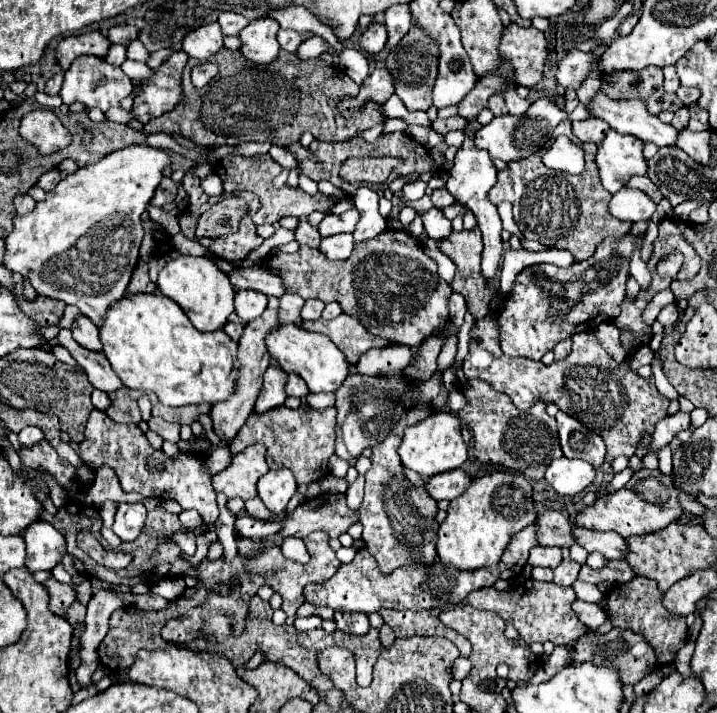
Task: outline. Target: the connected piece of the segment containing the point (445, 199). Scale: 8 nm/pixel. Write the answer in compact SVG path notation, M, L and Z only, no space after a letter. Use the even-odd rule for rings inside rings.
M440 188L440 190L434 190L430 198L432 198L432 202L434 202L434 206L436 206L436 208L446 208L446 206L454 204L454 198L450 196L450 192L448 192L446 188Z

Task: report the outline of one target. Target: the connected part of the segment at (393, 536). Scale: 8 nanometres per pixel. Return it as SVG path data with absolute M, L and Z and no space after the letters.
M428 406L404 412L404 416L394 426L394 432L390 432L386 440L372 448L372 466L366 472L366 494L360 506L360 522L364 526L362 538L366 550L374 554L382 574L390 574L398 566L430 566L436 558L436 500L432 500L424 488L412 488L398 458L398 444L404 430L418 424L426 416L430 416Z

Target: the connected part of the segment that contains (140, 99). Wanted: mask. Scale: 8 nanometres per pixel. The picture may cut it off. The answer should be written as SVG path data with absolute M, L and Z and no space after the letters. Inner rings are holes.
M172 52L170 58L154 68L154 76L140 88L138 96L134 96L132 114L142 124L174 110L182 100L182 70L188 62L186 52Z

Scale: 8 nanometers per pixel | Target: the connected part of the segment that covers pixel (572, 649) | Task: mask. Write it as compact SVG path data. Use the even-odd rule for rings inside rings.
M612 628L608 634L592 634L592 630L588 630L584 636L570 642L570 646L566 648L572 656L572 664L590 662L590 664L614 668L622 678L624 686L634 686L638 680L642 680L646 674L650 674L656 668L656 656L652 646L646 644L646 640L640 634L634 634L630 630Z

